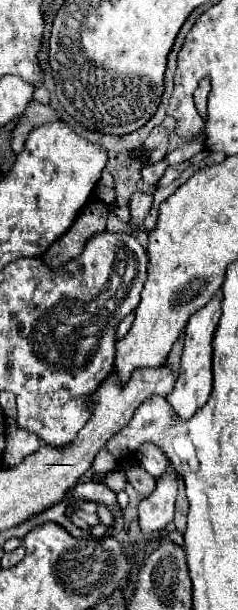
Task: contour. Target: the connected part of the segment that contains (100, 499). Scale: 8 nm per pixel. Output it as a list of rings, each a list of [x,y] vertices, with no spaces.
[[[89,481],[89,483],[77,483],[71,489],[71,495],[75,499],[85,499],[85,501],[95,501],[95,503],[103,503],[109,507],[111,513],[115,513],[117,509],[117,497],[111,489],[107,489],[103,483],[99,481]]]

